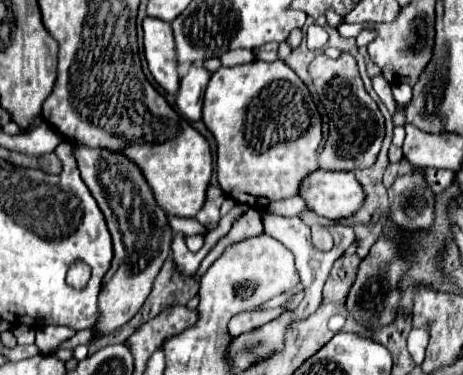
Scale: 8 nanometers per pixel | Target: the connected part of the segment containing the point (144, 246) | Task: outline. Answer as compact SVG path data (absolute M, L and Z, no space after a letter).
M74 146L74 156L82 180L104 212L114 244L114 258L110 270L102 280L102 290L98 296L98 318L94 324L96 334L104 336L124 326L148 298L152 280L170 254L172 230L168 226L166 212L156 206L152 192L148 190L142 174L136 170L133 162L122 154L118 156L118 153L111 154L110 158L102 158L100 150L90 150L86 146Z

